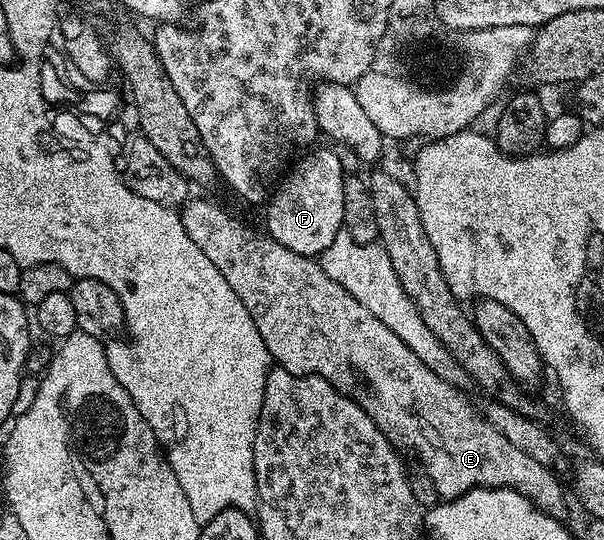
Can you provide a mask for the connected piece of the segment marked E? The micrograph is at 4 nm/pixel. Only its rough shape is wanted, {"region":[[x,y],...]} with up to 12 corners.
{"region":[[214,201],[180,209],[277,368],[399,437],[439,498],[515,489],[565,518],[508,443],[315,258]]}

